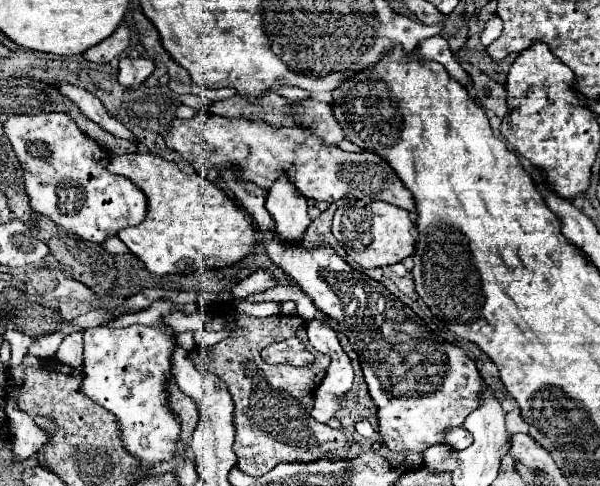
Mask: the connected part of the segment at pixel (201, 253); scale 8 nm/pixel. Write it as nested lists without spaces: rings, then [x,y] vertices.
[[[151,153],[115,155],[109,171],[131,179],[149,201],[147,217],[137,227],[121,229],[119,239],[155,275],[191,275],[197,269],[233,267],[247,259],[257,247],[257,233],[251,217],[227,197],[227,193],[207,181],[197,171],[181,171],[177,163]]]

